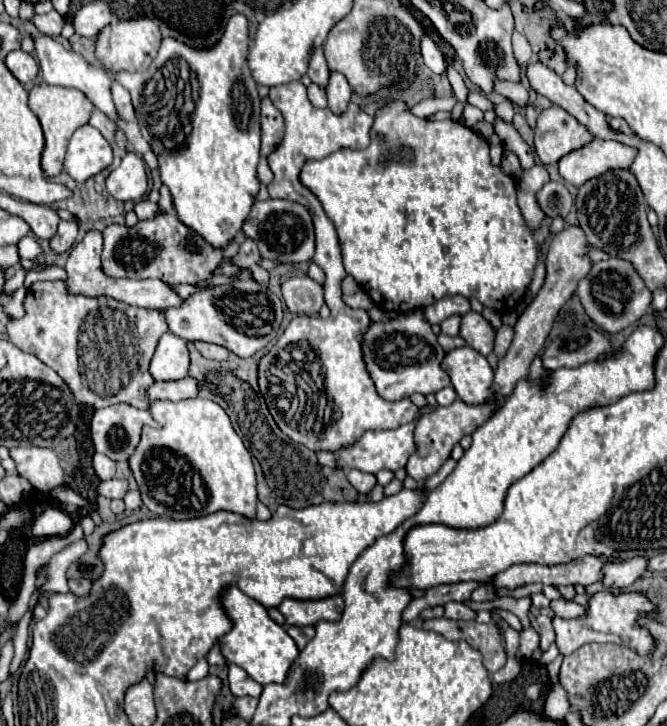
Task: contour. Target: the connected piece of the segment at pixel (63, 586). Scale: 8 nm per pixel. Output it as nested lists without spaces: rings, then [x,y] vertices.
[[[78,540],[76,544],[68,546],[66,550],[62,550],[60,554],[52,556],[50,560],[50,568],[48,568],[48,582],[42,586],[42,594],[52,594],[52,592],[66,592],[68,584],[66,584],[66,570],[70,566],[70,562],[74,562],[76,558],[80,558],[86,552],[86,542]]]

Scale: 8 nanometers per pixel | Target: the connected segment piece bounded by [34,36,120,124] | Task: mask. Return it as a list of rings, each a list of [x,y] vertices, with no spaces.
[[[42,36],[42,38],[34,38],[36,44],[36,54],[40,60],[40,70],[42,70],[42,78],[46,84],[56,84],[56,86],[68,86],[68,88],[78,88],[80,92],[84,92],[84,96],[98,108],[102,110],[114,124],[120,124],[120,114],[112,102],[112,94],[110,94],[110,74],[104,68],[96,68],[86,64],[86,60],[72,52],[66,50],[58,40]]]

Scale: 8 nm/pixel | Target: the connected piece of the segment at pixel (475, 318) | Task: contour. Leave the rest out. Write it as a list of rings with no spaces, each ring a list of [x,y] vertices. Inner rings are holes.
[[[470,310],[468,314],[464,314],[460,326],[460,338],[464,338],[466,344],[478,350],[482,356],[488,356],[494,350],[496,328],[482,314]]]

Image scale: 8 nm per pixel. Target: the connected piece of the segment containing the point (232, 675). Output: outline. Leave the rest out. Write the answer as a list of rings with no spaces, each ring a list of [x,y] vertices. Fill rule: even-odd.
[[[228,664],[228,684],[230,684],[230,692],[234,696],[254,696],[254,698],[258,698],[260,692],[262,692],[262,686],[256,680],[252,680],[236,664]]]

